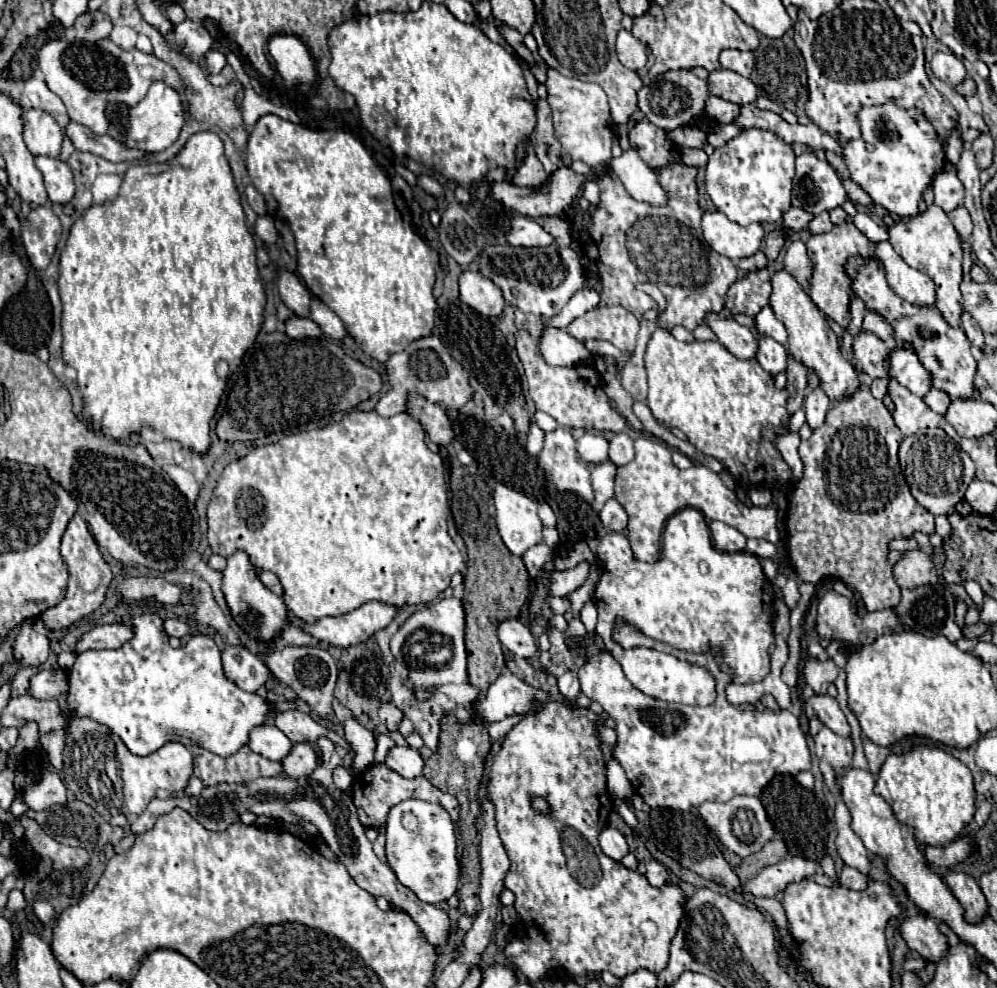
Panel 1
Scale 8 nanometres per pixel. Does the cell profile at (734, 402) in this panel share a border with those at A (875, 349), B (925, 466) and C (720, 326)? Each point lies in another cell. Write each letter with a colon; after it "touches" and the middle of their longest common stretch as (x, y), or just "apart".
A: apart
B: apart
C: touches (732, 352)

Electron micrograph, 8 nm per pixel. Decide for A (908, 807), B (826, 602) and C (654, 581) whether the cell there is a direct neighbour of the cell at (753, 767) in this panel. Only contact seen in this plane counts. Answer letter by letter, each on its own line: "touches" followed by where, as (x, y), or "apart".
A: apart
B: apart
C: touches (728, 671)

